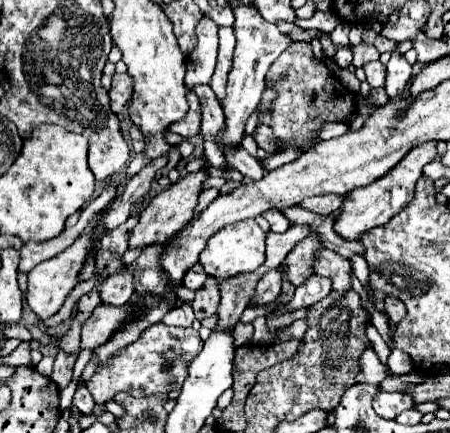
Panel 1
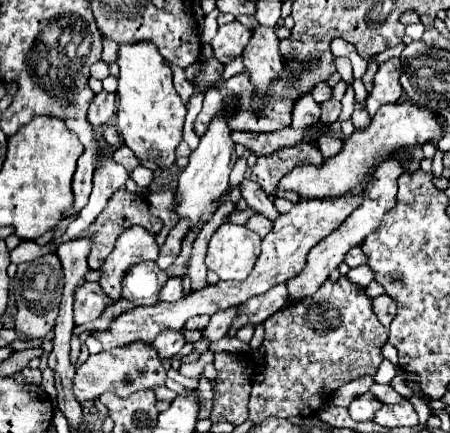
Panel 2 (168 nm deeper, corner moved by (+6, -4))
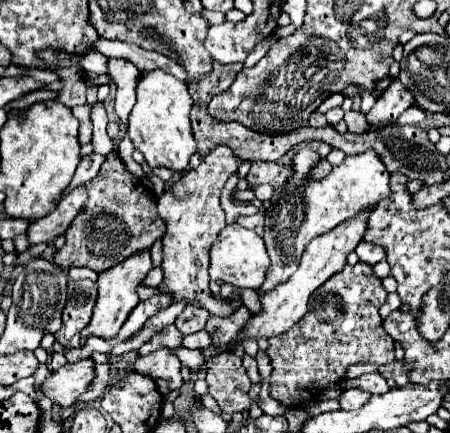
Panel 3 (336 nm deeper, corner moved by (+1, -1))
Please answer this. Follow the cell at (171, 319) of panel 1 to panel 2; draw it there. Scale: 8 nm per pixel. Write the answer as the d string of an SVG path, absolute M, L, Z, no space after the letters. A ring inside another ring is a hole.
M180 329L180 331L160 331L160 335L152 343L158 349L160 359L168 359L168 357L180 353L180 349L186 343L184 341L184 331L186 329Z

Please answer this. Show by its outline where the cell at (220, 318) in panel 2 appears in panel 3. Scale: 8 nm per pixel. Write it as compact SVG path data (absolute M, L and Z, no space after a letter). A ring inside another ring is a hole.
M201 330L197 334L191 334L191 336L183 336L183 340L181 340L181 346L185 346L185 348L197 348L197 350L207 348L209 344L211 344L211 336L205 330Z

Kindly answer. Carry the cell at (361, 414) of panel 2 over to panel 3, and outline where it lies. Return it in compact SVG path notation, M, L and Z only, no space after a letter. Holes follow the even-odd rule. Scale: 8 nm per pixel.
M343 390L341 396L339 396L339 404L343 410L357 410L361 408L367 400L369 400L369 392L363 392L363 390Z

